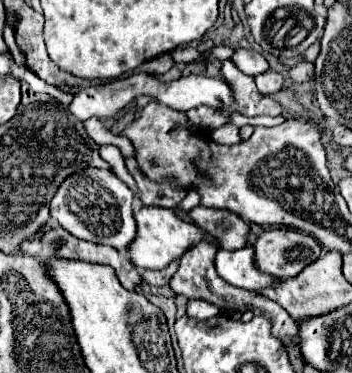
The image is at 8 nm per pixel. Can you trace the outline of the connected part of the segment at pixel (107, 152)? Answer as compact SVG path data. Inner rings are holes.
M99 146L99 154L101 154L103 160L113 168L115 176L121 178L121 180L123 180L123 182L125 182L125 184L127 184L127 186L137 194L135 180L133 180L133 176L129 174L129 170L125 168L125 160L123 160L119 148L117 148L117 146Z

